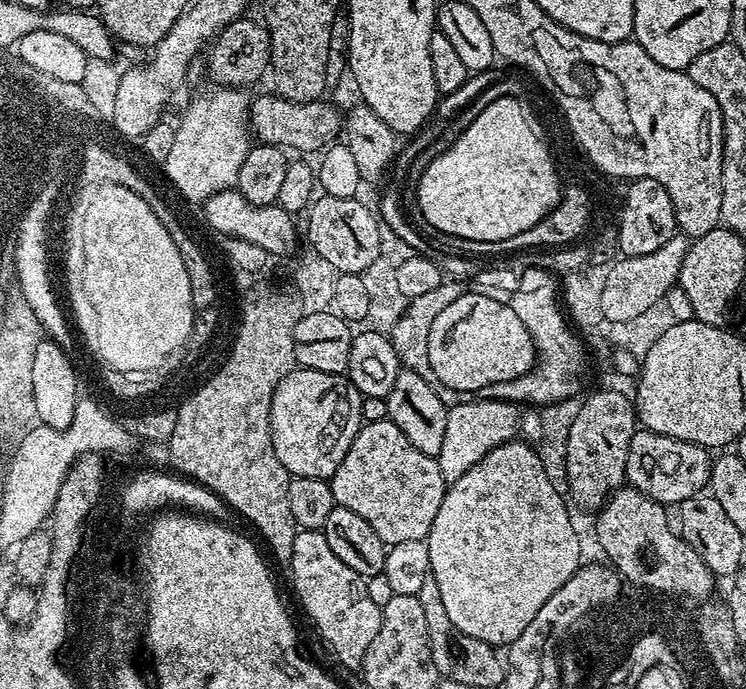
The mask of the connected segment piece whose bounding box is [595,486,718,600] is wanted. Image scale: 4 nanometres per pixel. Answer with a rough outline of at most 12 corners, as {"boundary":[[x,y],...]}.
{"boundary":[[631,486],[595,517],[621,577],[704,600],[718,584],[668,521]]}

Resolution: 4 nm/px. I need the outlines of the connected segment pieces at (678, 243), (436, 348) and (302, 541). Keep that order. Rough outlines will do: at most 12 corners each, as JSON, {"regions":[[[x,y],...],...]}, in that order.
{"regions":[[[689,237],[626,256],[604,289],[608,324],[644,316],[677,287]],[[466,290],[430,326],[436,384],[525,376],[536,347],[511,303]],[[320,530],[297,531],[292,588],[325,646],[359,669],[382,611]]]}

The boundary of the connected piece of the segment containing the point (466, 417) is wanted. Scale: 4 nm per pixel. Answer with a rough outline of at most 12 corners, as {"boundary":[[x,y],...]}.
{"boundary":[[507,400],[451,405],[436,455],[445,482],[513,439]]}

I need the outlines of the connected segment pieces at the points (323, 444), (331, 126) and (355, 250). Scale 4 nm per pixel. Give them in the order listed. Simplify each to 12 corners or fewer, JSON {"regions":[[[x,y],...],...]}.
{"regions":[[[295,367],[270,402],[274,454],[331,481],[362,423],[343,375]],[[275,94],[250,104],[262,144],[319,153],[342,132],[342,112],[321,98]],[[320,194],[311,251],[339,273],[379,257],[378,216],[360,198]]]}

